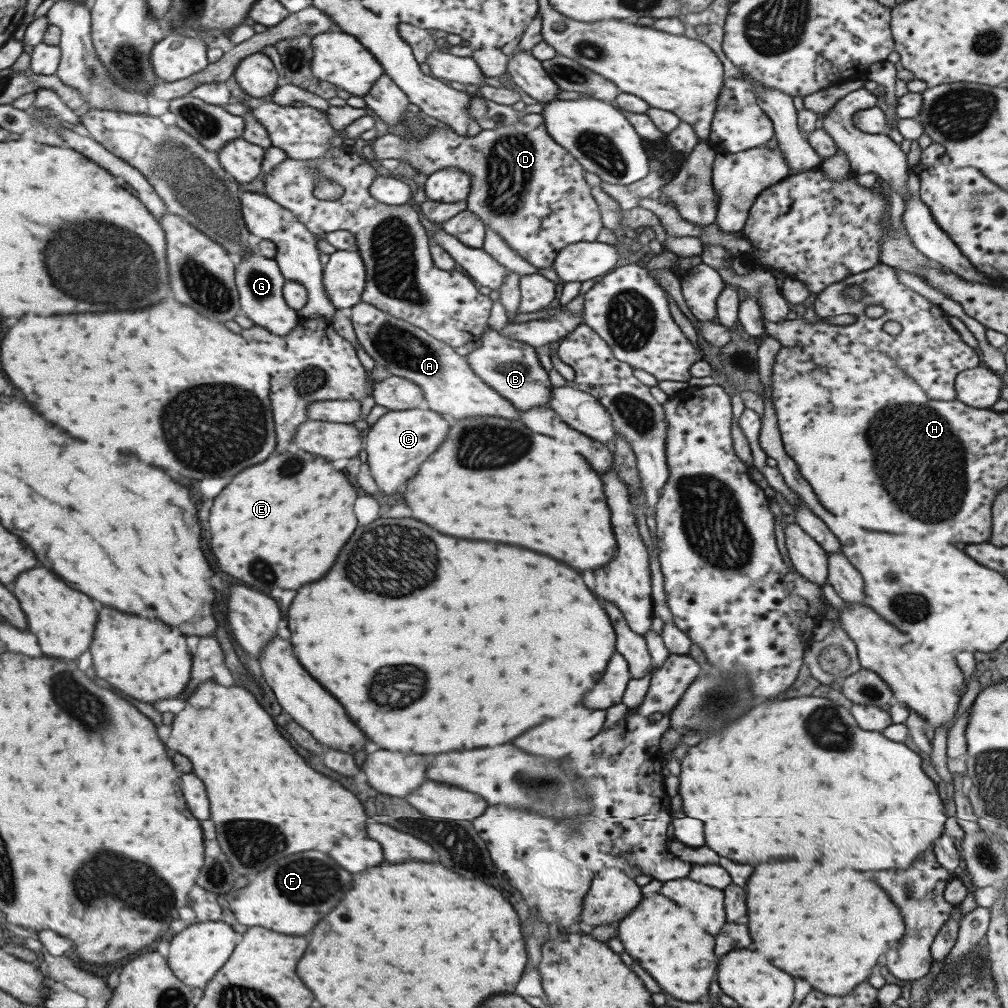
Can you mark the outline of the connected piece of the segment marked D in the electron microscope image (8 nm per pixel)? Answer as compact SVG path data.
M539 113L525 114L509 126L481 129L475 136L459 136L452 129L431 126L422 136L403 140L395 133L387 133L375 137L369 144L376 160L396 158L426 175L444 168L459 169L468 174L470 189L464 200L466 209L477 215L484 228L494 230L509 248L535 269L551 268L553 259L564 246L595 241L601 230L600 212L591 196L590 186L583 179L583 167L560 144L553 142Z

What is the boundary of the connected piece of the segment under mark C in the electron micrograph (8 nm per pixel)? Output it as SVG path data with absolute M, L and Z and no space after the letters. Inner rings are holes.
M412 408L390 410L372 424L365 437L366 463L377 488L383 494L393 494L409 476L413 476L419 464L441 444L449 424L437 411Z

